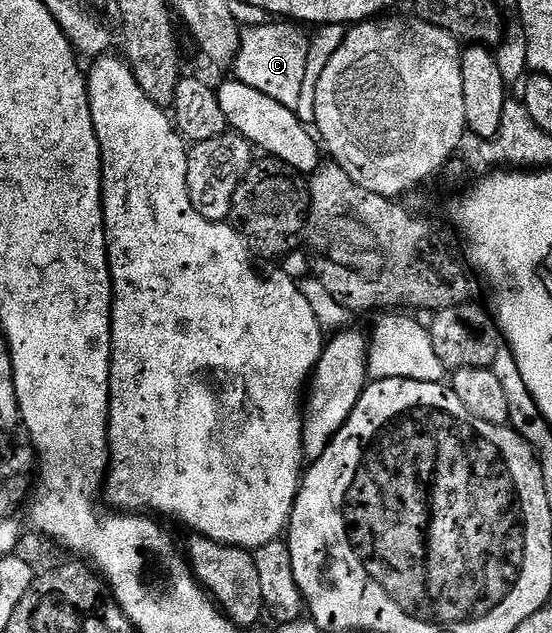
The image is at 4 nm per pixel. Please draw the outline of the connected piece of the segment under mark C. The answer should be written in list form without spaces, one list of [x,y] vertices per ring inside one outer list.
[[[268,20],[265,24],[249,25],[242,33],[241,46],[232,70],[235,79],[258,89],[284,104],[295,105],[301,95],[308,64],[310,36],[301,25],[287,20]]]

